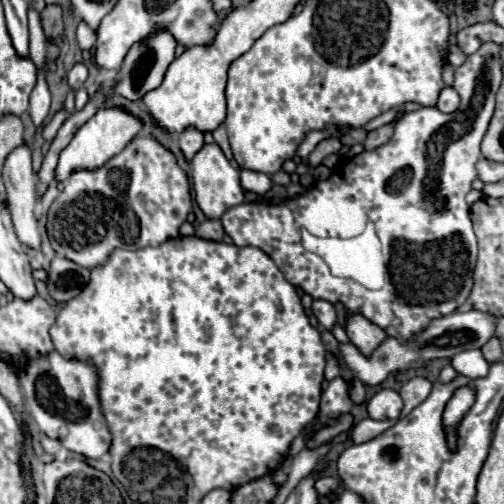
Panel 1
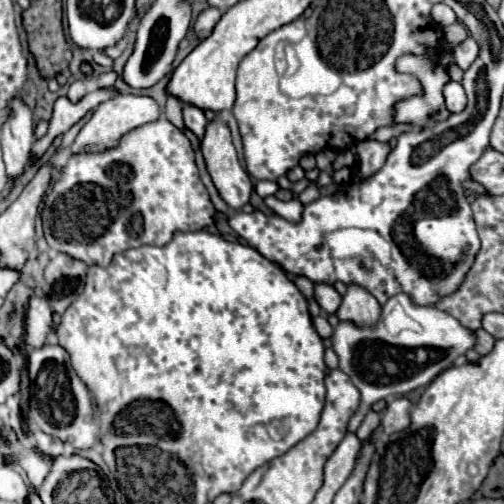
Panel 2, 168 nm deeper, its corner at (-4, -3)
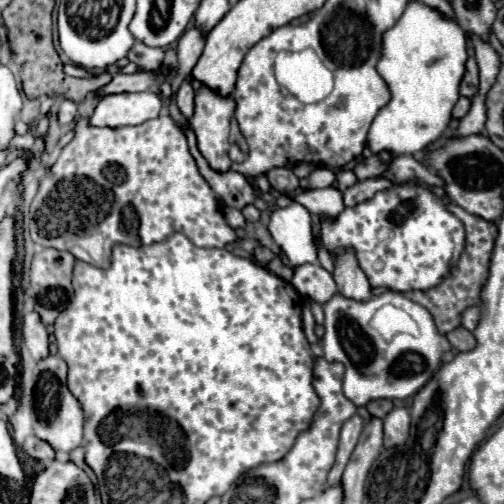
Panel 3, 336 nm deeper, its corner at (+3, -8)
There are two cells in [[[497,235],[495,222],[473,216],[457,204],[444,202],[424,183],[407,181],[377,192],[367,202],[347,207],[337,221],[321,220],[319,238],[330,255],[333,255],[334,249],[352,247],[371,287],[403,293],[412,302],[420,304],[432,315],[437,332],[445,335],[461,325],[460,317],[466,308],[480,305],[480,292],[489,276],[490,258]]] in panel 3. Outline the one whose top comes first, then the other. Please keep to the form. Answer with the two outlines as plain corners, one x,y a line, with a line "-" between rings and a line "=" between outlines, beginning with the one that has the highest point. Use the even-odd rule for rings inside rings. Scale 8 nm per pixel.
418,181
395,183
392,188
377,192
371,200
352,208
347,207
339,214
337,221
321,220
319,238
330,255
333,255
334,249
352,247
371,287
384,287
400,293
409,290
426,291
437,286
448,276
465,248
463,224
447,210
444,200
=
446,201
445,206
464,226
465,248
460,253
456,264
450,269
448,276
444,277
437,286
426,291
409,290
409,292
403,293
406,298
428,310
429,315
432,315
437,332
442,335
448,334
461,325
460,317
466,308
480,305
480,292
489,276
490,258
494,241
498,235
498,227
495,222
488,222
479,216
473,216
457,204

